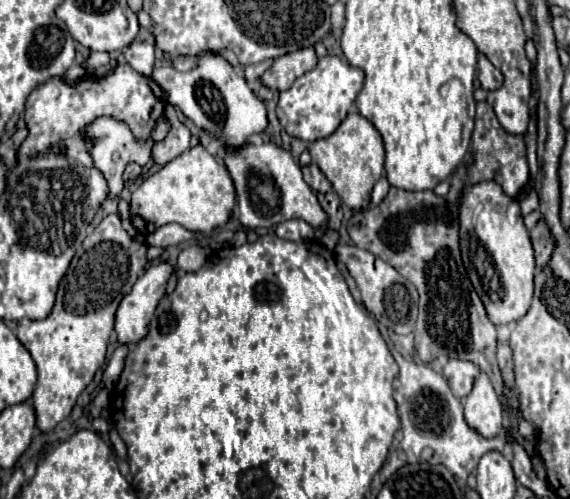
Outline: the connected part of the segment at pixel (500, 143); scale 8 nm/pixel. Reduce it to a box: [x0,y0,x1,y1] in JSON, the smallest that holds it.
[468,102,530,198]

